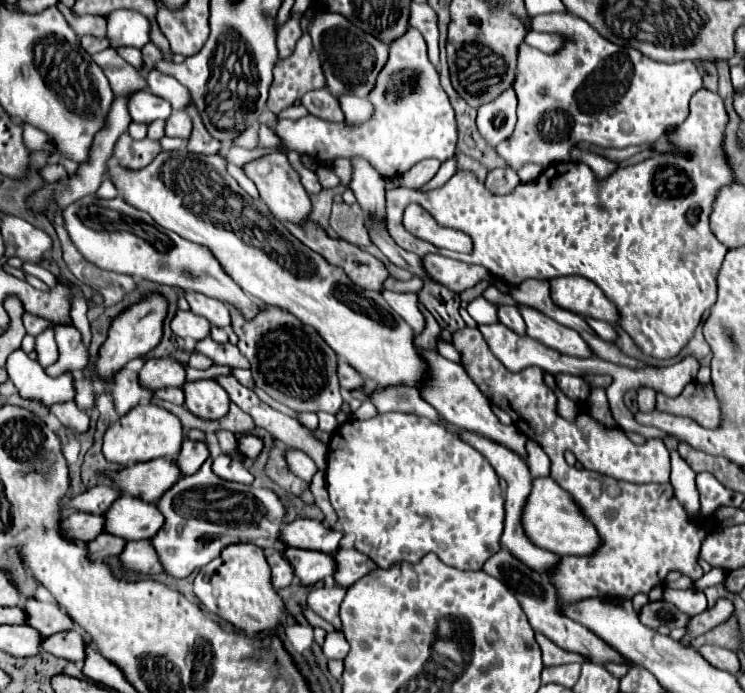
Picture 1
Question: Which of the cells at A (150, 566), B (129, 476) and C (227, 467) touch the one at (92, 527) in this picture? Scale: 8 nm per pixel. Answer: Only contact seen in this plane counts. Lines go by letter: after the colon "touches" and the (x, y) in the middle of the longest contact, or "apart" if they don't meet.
A: apart
B: apart
C: apart

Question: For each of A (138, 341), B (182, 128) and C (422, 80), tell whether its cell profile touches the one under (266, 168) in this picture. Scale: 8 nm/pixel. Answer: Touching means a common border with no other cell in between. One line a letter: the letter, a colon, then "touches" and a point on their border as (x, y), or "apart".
A: apart
B: apart
C: touches (265, 155)

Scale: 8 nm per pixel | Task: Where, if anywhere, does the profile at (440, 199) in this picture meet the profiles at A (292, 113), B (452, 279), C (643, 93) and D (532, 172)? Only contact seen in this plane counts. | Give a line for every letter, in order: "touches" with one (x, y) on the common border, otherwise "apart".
A: apart
B: touches (468, 263)
C: touches (689, 105)
D: touches (534, 178)

